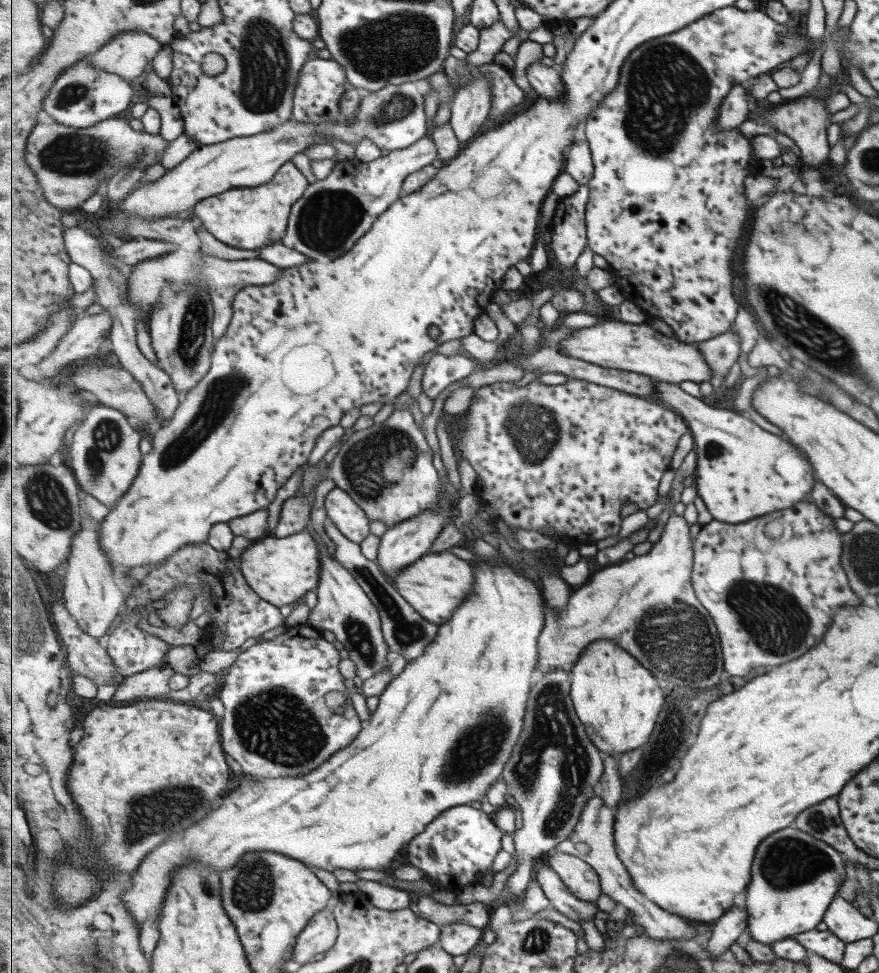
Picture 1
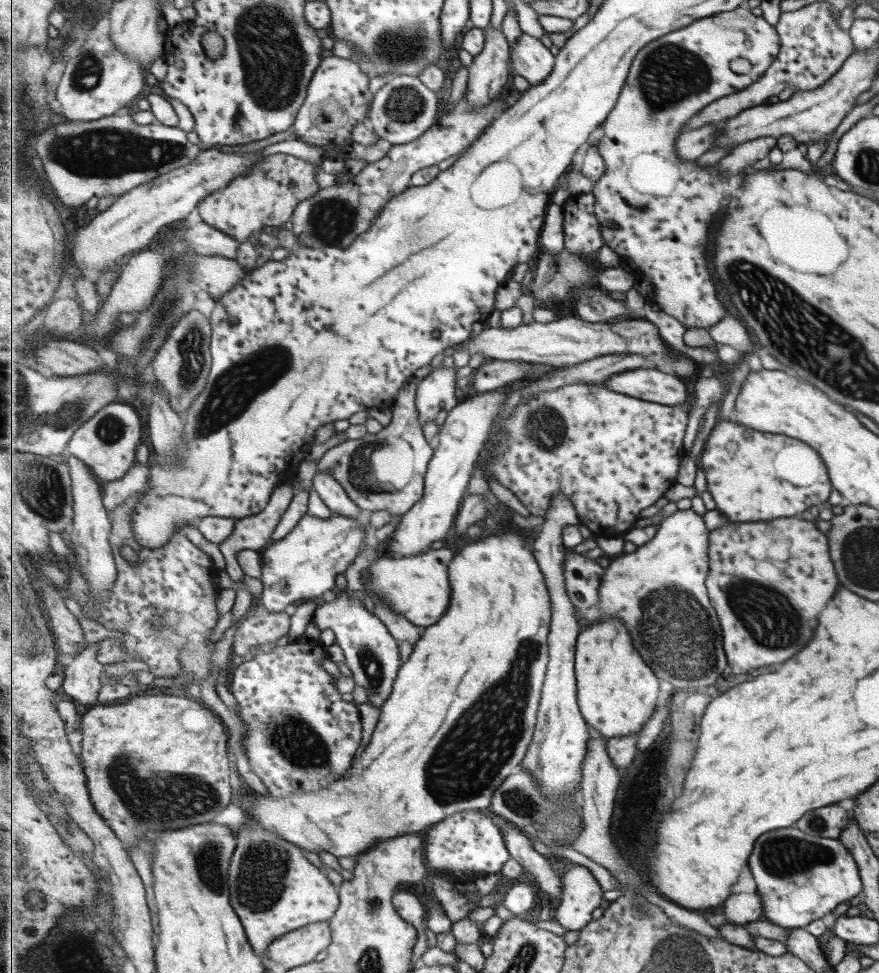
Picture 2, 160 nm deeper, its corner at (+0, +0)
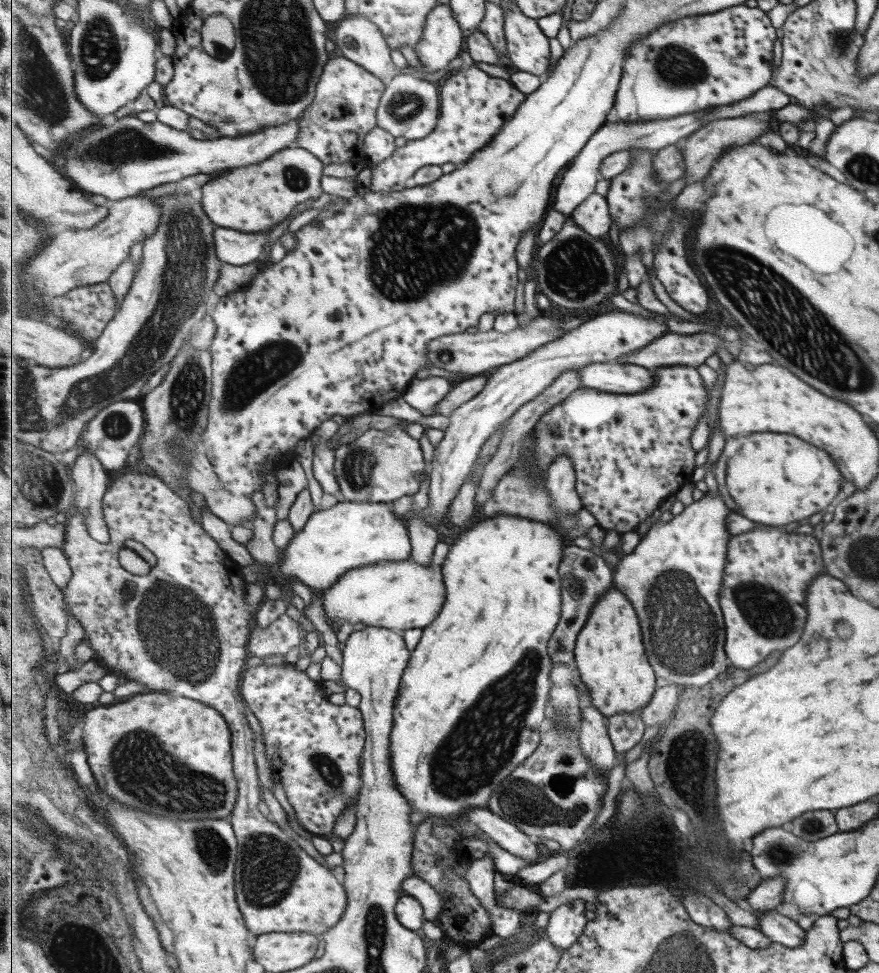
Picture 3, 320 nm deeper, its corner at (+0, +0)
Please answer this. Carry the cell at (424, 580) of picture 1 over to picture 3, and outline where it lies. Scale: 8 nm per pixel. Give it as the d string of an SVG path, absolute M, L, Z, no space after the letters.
M443 540L437 544L433 562L425 566L413 559L399 562L378 562L360 566L345 573L335 586L323 592L323 608L331 627L337 628L343 622L352 625L384 626L398 632L409 628L421 628L432 624L439 616L447 596L447 580L444 576L444 562L451 554L451 546Z

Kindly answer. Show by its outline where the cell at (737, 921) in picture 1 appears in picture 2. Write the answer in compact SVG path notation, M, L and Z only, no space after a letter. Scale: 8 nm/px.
M757 890L752 893L737 893L724 902L721 911L729 924L743 925L761 921L764 912L763 895Z

